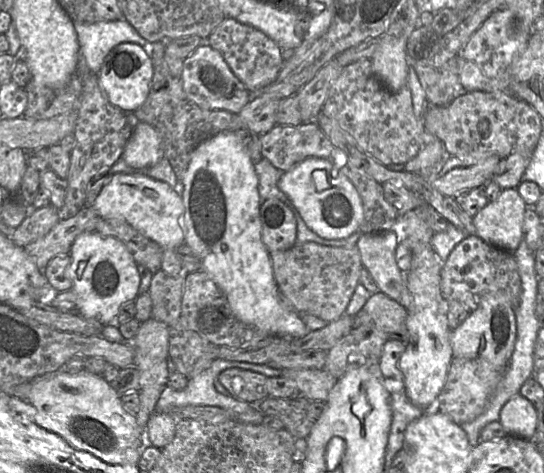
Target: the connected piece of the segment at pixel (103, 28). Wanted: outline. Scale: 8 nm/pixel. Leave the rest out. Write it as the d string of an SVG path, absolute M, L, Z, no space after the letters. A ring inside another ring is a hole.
M123 17L93 24L73 22L79 43L78 76L81 83L88 72L98 74L105 57L121 43L135 43L149 53L149 42Z

